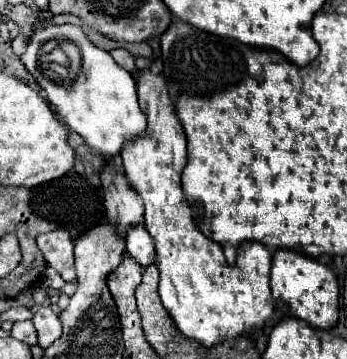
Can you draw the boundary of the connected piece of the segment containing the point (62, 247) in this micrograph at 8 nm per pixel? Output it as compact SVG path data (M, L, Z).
M53 229L49 233L37 235L37 247L41 249L49 267L53 267L65 281L75 281L73 267L73 241L63 229Z

